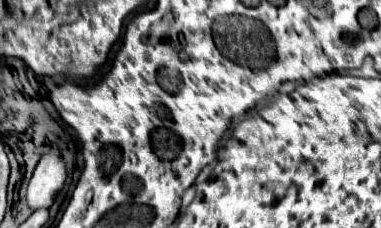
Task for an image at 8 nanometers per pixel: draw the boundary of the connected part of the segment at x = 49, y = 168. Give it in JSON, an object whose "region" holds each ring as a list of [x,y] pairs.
{"region":[[[45,153],[37,163],[37,169],[27,187],[27,203],[29,207],[41,209],[51,207],[55,195],[61,191],[67,179],[67,165],[61,153]]]}

